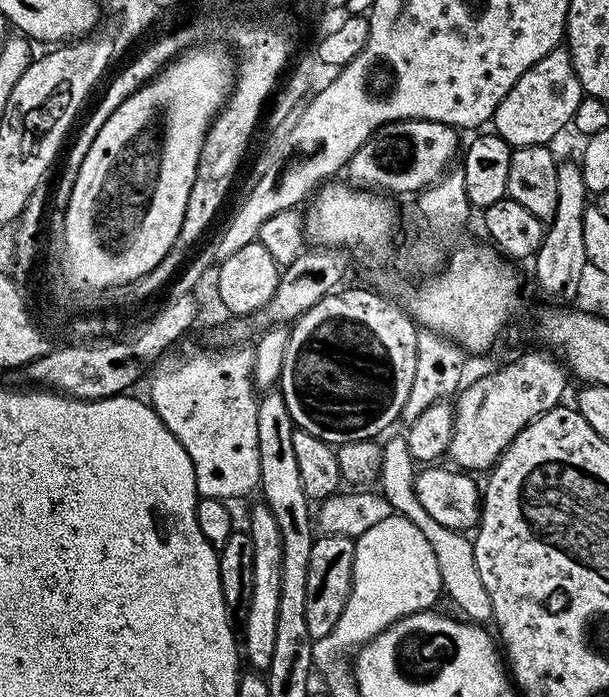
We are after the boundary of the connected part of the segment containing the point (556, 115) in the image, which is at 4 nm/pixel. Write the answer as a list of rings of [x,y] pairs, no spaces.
[[[561,46],[550,50],[546,58],[538,58],[538,62],[510,86],[510,94],[498,102],[498,110],[494,110],[490,124],[496,127],[493,128],[495,135],[501,136],[513,149],[539,144],[548,146],[564,127],[567,129],[571,125],[574,110],[578,110],[578,102],[582,102],[585,95],[572,56],[567,47]]]

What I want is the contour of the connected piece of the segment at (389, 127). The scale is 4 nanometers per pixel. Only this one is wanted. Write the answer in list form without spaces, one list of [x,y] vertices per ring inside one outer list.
[[[399,120],[382,125],[362,147],[356,151],[354,158],[346,165],[347,179],[361,190],[375,190],[381,194],[396,194],[392,192],[419,193],[430,184],[436,183],[441,176],[449,171],[452,159],[457,159],[461,147],[457,129],[451,124],[430,122],[429,120]]]

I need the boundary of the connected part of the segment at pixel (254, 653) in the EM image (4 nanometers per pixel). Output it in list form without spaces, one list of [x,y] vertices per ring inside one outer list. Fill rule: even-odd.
[[[263,502],[253,506],[246,531],[254,546],[254,586],[250,594],[250,610],[242,626],[242,656],[249,669],[266,670],[270,666],[270,658],[274,658],[274,629],[278,627],[278,602],[282,598],[282,534],[278,534],[278,522],[274,522],[274,514]]]

